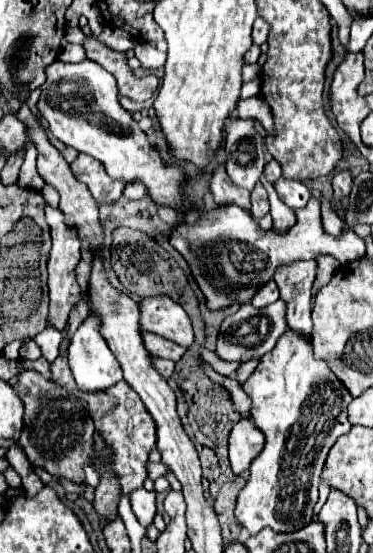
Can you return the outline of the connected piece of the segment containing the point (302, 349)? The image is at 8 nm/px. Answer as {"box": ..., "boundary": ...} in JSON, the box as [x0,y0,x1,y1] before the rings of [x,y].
{"box":[235,329,353,535],"boundary":[[[287,329],[277,339],[275,349],[259,359],[257,369],[243,383],[243,389],[247,395],[251,395],[253,401],[251,417],[253,423],[265,435],[265,447],[249,467],[251,479],[237,497],[235,517],[251,535],[259,533],[263,527],[271,527],[275,531],[301,529],[303,525],[307,525],[307,513],[309,513],[309,521],[313,517],[313,507],[317,503],[317,487],[321,481],[321,469],[325,457],[333,447],[333,443],[337,441],[337,437],[349,433],[351,429],[351,423],[347,419],[347,407],[353,401],[353,397],[347,391],[347,387],[343,387],[343,383],[329,369],[327,361],[313,357],[311,339],[303,337],[293,329]]]}

